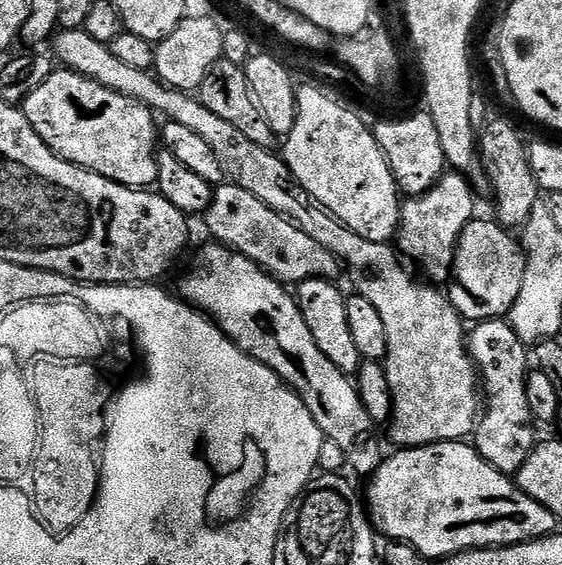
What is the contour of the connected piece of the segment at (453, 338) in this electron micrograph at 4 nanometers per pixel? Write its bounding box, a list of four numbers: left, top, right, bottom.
[54,28,482,447]

